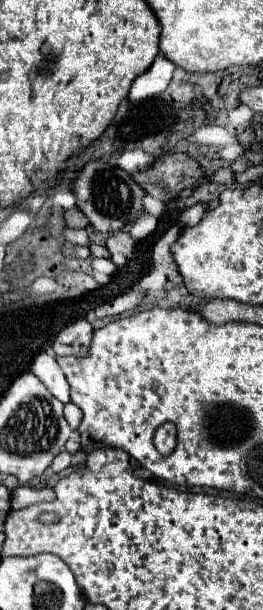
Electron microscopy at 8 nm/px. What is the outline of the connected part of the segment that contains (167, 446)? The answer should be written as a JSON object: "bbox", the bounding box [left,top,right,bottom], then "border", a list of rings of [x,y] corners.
{"bbox":[154,423,176,451],"border":[[[170,423],[170,425],[160,425],[160,429],[156,431],[154,435],[154,445],[160,449],[160,451],[172,451],[174,445],[176,445],[176,427]]]}

